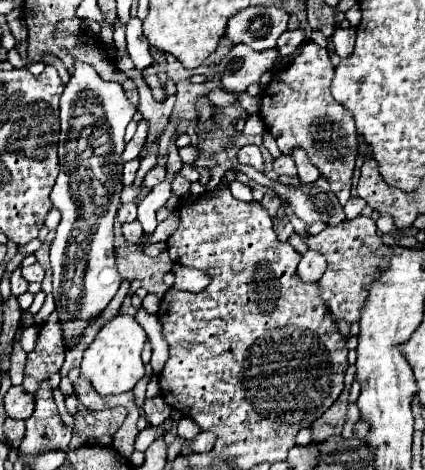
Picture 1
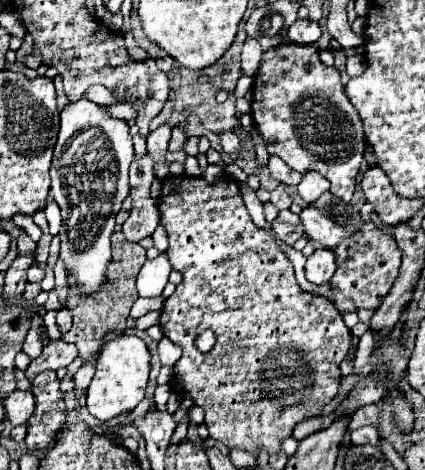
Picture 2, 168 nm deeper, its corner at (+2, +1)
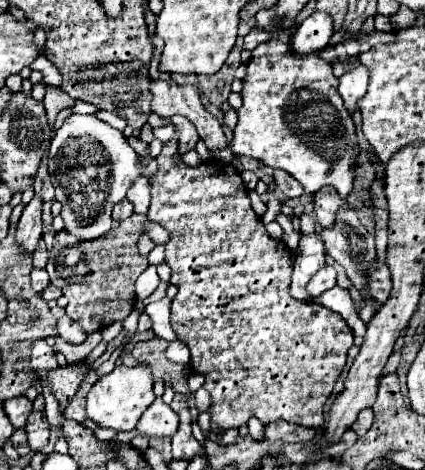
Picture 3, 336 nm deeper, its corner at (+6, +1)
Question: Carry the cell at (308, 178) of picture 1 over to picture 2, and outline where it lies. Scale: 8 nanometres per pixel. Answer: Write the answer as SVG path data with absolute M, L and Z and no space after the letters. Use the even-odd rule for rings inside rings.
M308 170L306 174L302 174L302 182L298 184L298 194L306 200L306 204L314 202L322 192L326 192L330 188L330 182L326 178L322 178L318 172Z

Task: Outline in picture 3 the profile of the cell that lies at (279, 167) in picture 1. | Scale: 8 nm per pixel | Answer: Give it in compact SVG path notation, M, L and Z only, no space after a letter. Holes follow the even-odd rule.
M276 170L276 172L274 172L274 182L276 182L276 186L278 186L288 198L298 198L298 196L304 194L302 184L300 184L296 178L292 178L288 172L284 172L284 170Z

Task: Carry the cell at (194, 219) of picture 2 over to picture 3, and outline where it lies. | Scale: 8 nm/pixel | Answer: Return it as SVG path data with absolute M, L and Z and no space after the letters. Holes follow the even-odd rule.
M176 134L170 142L164 144L156 162L158 162L158 170L156 170L156 174L150 176L152 204L150 204L150 210L148 210L148 220L158 222L160 226L164 226L166 230L172 232L172 238L166 244L166 264L170 266L170 270L174 270L170 282L178 286L178 294L172 300L170 324L172 324L174 332L178 334L178 338L190 348L190 354L192 354L190 364L192 364L194 372L200 372L200 374L206 376L204 388L212 396L212 408L210 408L212 430L218 428L220 424L226 426L226 428L240 428L242 424L248 422L248 418L252 414L258 416L264 424L270 424L274 420L286 420L286 422L292 422L292 424L302 424L306 428L320 430L322 424L324 424L324 404L326 404L328 396L332 394L336 380L340 378L340 374L344 370L348 348L354 344L352 330L348 328L344 318L340 314L332 312L330 308L326 308L322 304L316 304L316 302L298 302L290 296L288 286L290 286L290 276L292 276L292 254L282 240L274 240L266 234L260 216L256 216L256 212L250 206L248 190L246 190L246 186L240 178L240 172L232 164L214 160L214 162L202 162L200 166L186 166L180 160L180 154L178 154L178 136Z

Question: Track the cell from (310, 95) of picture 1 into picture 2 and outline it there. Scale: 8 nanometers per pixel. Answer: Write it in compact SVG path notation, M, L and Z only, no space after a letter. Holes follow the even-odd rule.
M284 40L268 49L262 55L262 68L254 80L254 100L252 100L252 120L266 142L270 154L280 156L292 170L306 172L316 170L330 182L330 192L340 196L344 202L350 202L356 176L362 164L364 154L364 130L362 120L356 108L344 94L344 86L340 82L340 72L336 66L326 66L318 58L318 48L312 45L290 44Z

